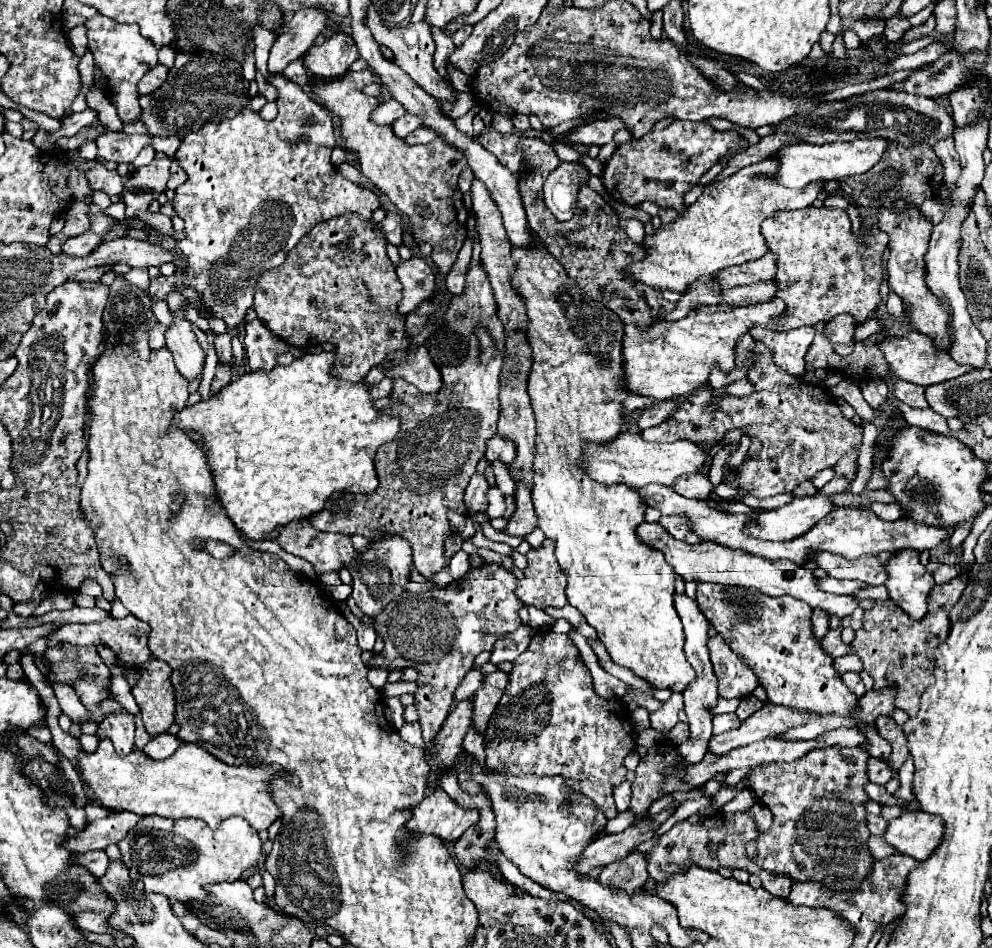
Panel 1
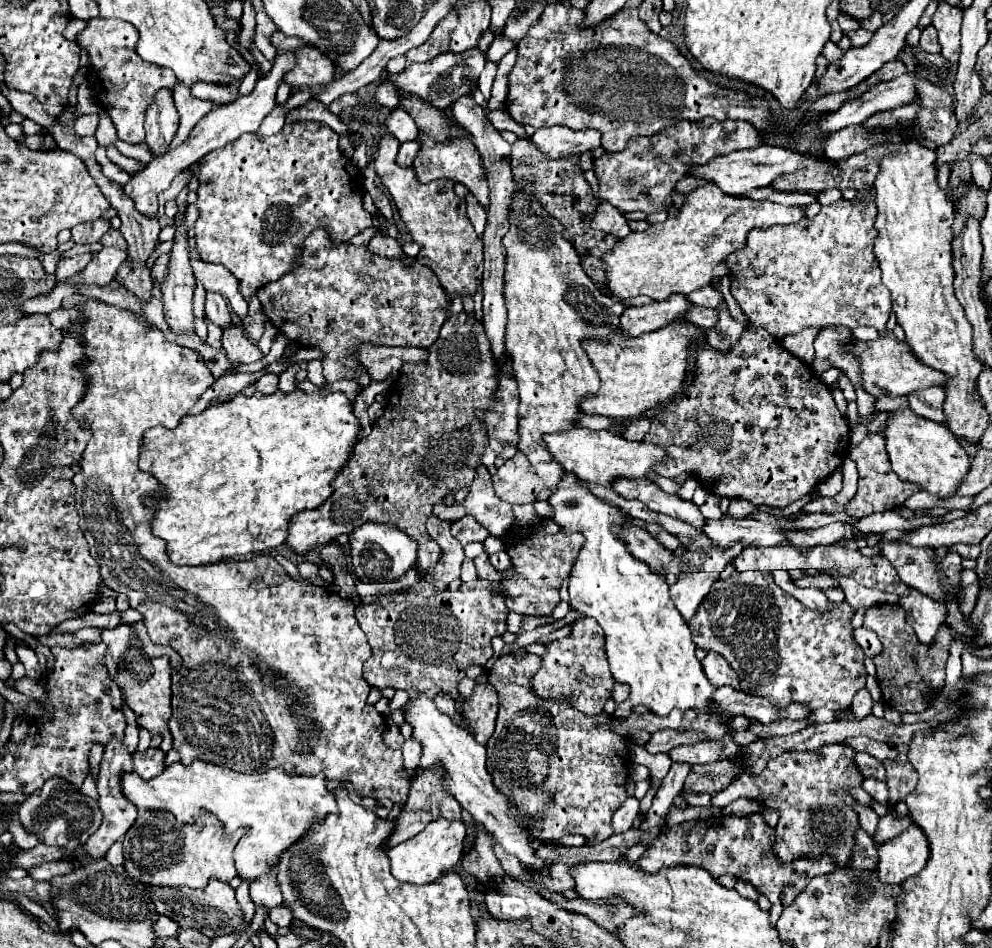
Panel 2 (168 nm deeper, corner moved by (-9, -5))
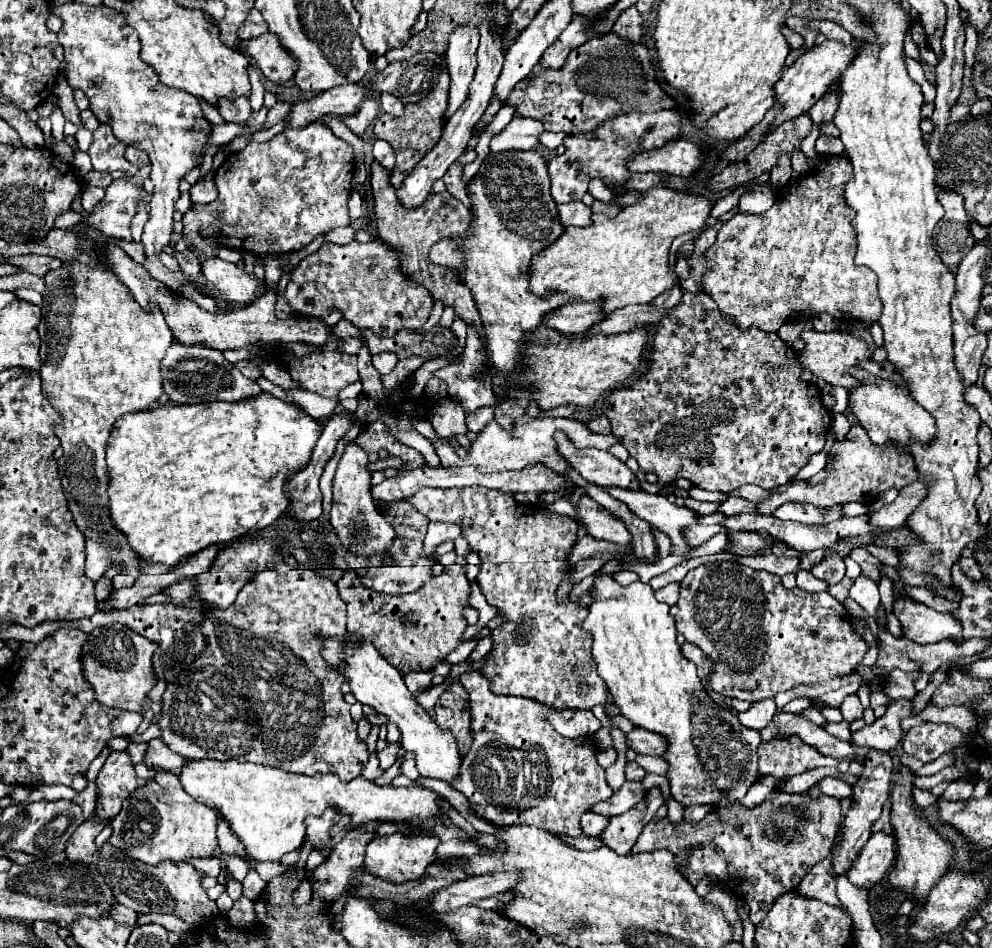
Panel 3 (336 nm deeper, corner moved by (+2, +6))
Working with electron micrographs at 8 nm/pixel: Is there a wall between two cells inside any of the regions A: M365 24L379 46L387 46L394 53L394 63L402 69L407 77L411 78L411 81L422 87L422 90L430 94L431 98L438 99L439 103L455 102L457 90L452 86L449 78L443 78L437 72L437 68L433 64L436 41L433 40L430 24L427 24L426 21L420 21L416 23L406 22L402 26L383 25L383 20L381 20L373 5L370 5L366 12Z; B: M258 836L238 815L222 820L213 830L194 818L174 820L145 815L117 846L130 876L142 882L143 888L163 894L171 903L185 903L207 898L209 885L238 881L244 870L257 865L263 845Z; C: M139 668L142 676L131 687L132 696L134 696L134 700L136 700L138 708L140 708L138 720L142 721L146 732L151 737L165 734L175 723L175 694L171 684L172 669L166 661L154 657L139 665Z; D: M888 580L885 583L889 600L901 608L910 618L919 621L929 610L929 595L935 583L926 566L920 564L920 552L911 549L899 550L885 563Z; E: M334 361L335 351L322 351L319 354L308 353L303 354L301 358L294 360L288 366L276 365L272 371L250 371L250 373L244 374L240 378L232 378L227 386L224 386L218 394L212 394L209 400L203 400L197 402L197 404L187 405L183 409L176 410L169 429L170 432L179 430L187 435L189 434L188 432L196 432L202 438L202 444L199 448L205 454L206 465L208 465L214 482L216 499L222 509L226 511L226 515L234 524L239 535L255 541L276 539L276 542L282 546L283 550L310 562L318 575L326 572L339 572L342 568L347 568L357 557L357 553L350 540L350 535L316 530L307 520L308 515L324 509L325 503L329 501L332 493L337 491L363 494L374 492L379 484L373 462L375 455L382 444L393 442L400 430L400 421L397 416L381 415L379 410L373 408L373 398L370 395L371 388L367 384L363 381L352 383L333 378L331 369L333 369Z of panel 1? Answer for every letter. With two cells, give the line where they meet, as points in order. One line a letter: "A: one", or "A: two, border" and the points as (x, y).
A: one
B: one
C: one
D: one
E: two, border (306, 518), (293, 519), (281, 526), (276, 531), (276, 538)

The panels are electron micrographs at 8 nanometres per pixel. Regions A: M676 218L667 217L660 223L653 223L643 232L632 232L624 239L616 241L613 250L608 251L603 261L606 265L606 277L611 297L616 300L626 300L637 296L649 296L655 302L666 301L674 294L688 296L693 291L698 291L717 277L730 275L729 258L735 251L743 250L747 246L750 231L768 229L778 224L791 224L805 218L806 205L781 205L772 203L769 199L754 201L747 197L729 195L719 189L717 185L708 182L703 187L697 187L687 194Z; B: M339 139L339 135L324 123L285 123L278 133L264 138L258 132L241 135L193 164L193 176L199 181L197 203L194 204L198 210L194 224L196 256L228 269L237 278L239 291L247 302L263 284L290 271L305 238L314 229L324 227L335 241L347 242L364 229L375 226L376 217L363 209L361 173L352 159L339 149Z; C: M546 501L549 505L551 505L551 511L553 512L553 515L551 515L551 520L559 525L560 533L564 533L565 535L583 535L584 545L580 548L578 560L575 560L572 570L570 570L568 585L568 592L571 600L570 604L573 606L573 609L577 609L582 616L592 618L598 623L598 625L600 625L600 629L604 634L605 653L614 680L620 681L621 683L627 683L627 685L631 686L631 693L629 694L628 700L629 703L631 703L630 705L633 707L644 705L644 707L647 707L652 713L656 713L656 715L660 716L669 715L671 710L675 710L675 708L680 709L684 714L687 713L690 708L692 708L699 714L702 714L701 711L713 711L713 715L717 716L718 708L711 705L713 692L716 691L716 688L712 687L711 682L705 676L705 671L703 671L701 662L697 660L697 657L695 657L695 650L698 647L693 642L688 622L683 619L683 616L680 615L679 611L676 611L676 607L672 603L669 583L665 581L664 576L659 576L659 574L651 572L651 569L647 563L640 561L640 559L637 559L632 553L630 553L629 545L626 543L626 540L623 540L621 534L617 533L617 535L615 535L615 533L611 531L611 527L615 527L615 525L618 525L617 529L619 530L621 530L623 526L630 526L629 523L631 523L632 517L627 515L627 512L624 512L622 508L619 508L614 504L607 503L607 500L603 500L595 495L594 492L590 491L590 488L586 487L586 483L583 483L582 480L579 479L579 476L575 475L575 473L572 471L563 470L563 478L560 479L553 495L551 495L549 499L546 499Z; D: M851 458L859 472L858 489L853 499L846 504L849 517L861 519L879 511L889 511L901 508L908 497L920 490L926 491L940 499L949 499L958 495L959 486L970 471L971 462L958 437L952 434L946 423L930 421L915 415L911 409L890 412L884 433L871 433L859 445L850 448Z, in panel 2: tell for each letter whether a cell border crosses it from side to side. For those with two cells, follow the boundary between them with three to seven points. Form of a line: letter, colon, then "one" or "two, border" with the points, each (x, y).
A: one
B: one
C: one
D: two, border (882, 434), (885, 439), (887, 458), (892, 470), (903, 481), (913, 482), (920, 489)

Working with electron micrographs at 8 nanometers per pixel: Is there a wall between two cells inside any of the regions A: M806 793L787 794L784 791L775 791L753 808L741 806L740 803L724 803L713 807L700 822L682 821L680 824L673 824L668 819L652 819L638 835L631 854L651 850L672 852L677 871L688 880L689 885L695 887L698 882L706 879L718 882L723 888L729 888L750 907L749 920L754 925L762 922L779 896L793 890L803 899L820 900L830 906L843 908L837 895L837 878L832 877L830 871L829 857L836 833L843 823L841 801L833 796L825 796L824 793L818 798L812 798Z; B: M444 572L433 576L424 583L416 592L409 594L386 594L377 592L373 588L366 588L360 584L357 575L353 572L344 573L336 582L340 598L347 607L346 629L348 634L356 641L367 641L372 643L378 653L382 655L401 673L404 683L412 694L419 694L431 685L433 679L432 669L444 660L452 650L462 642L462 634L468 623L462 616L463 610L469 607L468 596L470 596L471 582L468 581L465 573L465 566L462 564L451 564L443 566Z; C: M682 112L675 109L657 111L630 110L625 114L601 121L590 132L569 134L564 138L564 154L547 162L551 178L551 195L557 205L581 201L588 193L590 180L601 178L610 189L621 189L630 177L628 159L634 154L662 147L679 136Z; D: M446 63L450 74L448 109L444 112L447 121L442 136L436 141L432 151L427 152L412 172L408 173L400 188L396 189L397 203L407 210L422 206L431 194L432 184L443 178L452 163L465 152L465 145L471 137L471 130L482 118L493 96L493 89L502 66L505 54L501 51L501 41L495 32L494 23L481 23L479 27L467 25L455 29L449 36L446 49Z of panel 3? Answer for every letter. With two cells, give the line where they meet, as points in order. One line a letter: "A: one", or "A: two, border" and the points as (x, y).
A: two, border (829, 858), (821, 859), (798, 881), (794, 890)
B: two, border (430, 671), (408, 671), (401, 673)
C: one
D: two, border (478, 28), (479, 37), (474, 75), (469, 83), (465, 100), (448, 120)

